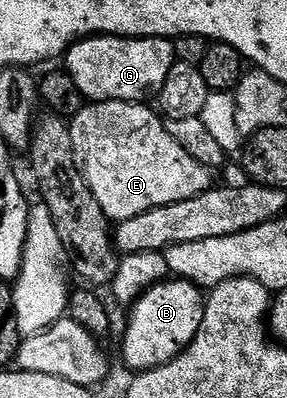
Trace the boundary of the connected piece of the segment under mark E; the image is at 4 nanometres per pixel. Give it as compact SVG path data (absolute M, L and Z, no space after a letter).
M98 101L85 104L80 114L71 118L70 121L76 165L80 169L81 175L86 179L94 199L98 199L98 207L102 207L102 211L112 223L134 219L134 215L142 215L142 211L150 211L154 207L166 207L170 203L182 203L182 199L194 199L194 195L202 195L214 185L214 181L212 181L213 170L209 166L198 163L198 159L194 159L194 155L186 155L186 151L182 151L182 147L176 142L174 135L170 135L170 131L166 131L161 114L155 108L152 110L147 109L148 107L147 104L134 101Z

